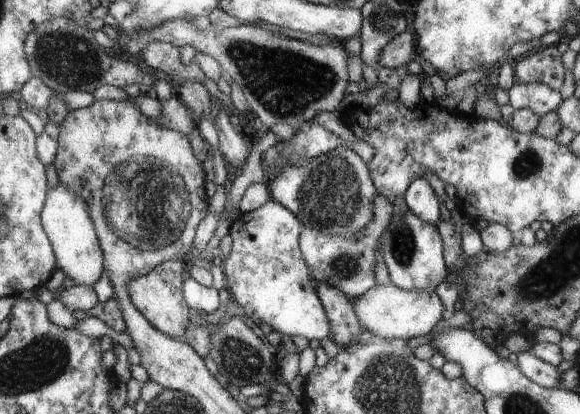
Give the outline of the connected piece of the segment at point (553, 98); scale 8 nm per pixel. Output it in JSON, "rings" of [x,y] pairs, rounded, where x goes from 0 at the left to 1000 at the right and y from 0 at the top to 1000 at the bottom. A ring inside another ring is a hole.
{"rings":[[[888,198],[888,205],[876,215],[876,237],[884,263],[912,261],[929,283],[959,268],[972,242],[962,220],[940,203],[898,198]]]}

